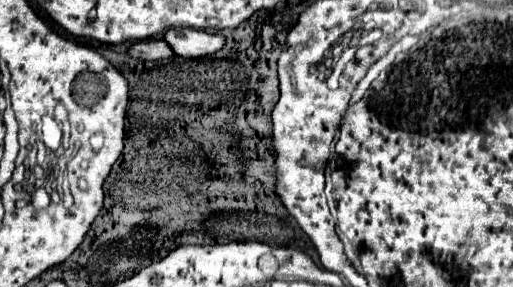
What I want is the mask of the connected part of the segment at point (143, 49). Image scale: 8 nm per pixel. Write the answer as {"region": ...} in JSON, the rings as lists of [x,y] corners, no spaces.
{"region":[[[150,38],[146,42],[132,44],[130,50],[128,50],[128,54],[132,58],[138,58],[138,60],[162,60],[162,58],[170,58],[172,50],[168,48],[168,44],[164,40]]]}

